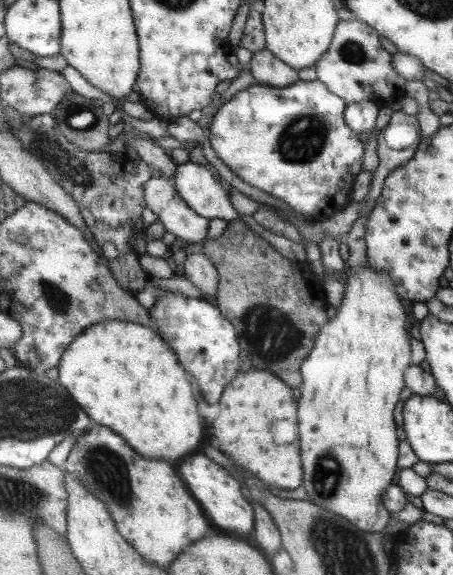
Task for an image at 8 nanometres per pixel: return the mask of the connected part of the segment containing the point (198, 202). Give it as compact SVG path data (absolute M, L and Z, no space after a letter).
M190 161L175 165L175 192L197 216L211 220L241 220L212 168Z

